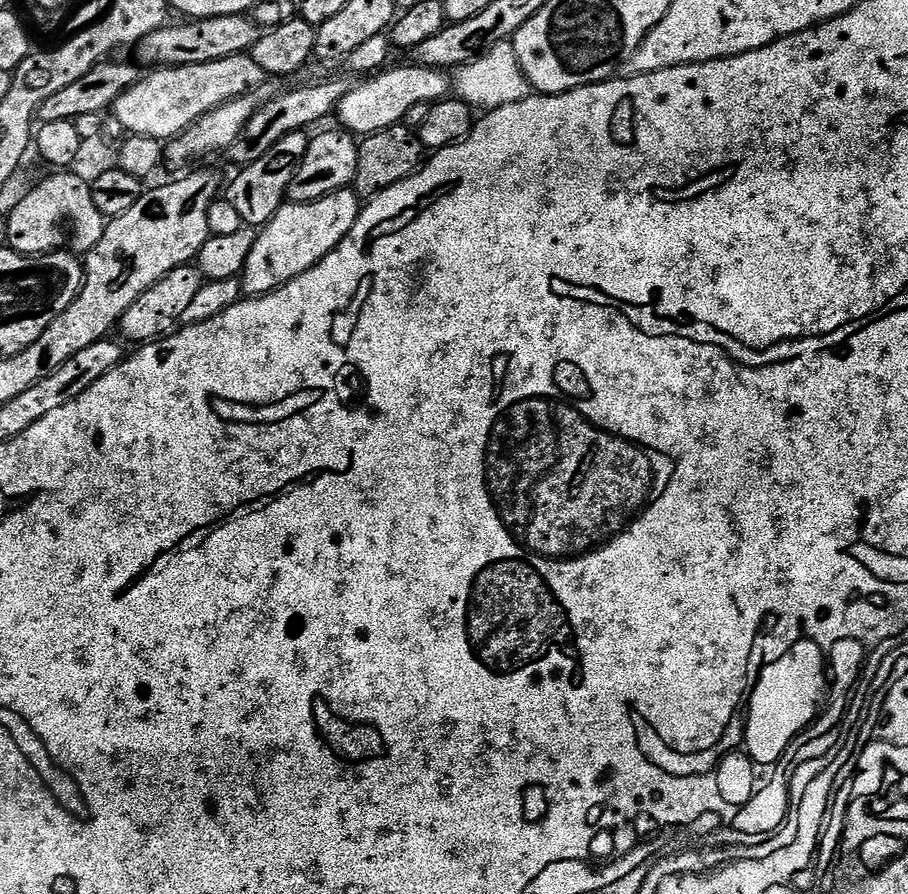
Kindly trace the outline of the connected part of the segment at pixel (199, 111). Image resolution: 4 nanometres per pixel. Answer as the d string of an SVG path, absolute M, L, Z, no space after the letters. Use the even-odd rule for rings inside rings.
M250 54L222 58L218 62L162 66L151 72L154 73L145 75L134 86L130 86L130 90L122 93L110 112L116 115L125 133L161 142L176 139L191 124L198 122L198 118L226 102L255 93L255 88L266 83L262 66L258 66Z

